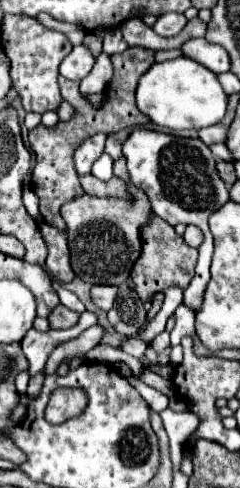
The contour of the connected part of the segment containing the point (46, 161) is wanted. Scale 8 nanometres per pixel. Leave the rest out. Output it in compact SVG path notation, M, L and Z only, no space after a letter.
M130 47L124 53L112 55L112 63L114 63L114 77L108 83L106 89L106 105L92 109L92 105L86 105L86 99L80 95L79 82L70 81L59 76L58 83L62 97L76 109L76 115L72 121L68 123L58 123L54 129L46 129L44 125L40 125L38 129L34 129L28 139L30 139L30 149L34 153L34 169L32 169L32 191L40 197L40 215L46 223L64 229L64 219L60 215L60 207L64 201L70 201L74 197L80 197L84 191L78 183L78 173L74 169L74 149L88 137L96 135L96 133L106 133L112 135L118 133L120 129L126 127L144 127L146 123L150 123L150 119L140 113L140 109L136 107L134 101L134 91L138 85L138 79L154 65L154 51L144 49L144 47Z

